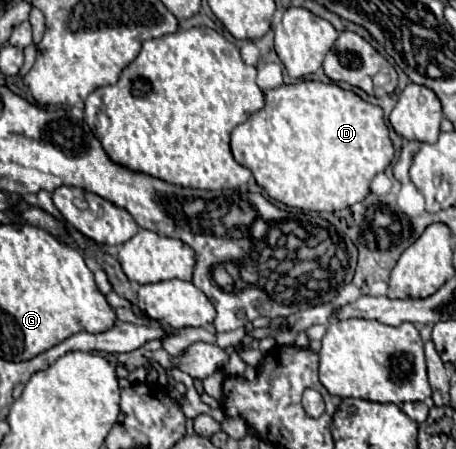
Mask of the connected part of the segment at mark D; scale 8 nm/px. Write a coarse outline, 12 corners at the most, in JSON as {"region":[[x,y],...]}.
{"region":[[335,83],[265,91],[231,151],[303,211],[365,199],[383,111]]}

